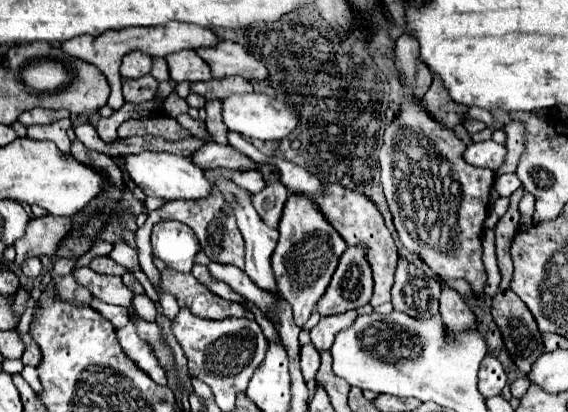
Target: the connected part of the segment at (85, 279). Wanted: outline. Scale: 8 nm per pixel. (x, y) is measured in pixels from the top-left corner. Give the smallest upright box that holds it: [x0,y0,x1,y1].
[74,266,138,318]

